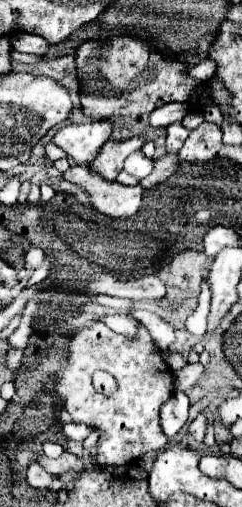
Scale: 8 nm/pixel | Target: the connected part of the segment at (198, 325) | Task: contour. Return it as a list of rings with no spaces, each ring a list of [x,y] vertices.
[[[205,278],[201,284],[201,293],[199,296],[199,304],[194,313],[186,320],[186,329],[190,332],[195,332],[198,336],[203,336],[207,329],[207,318],[210,312],[211,291],[208,285],[208,295],[202,295],[202,285],[208,283],[208,278]]]

